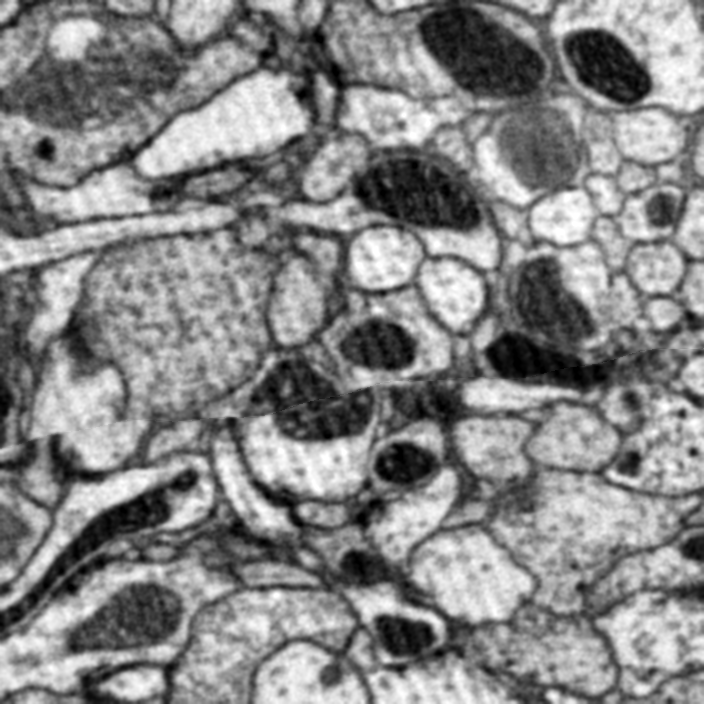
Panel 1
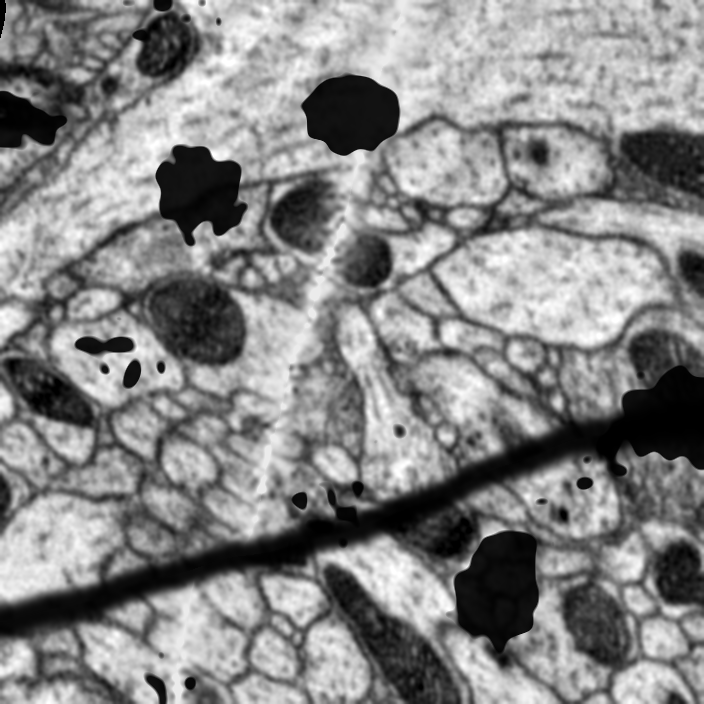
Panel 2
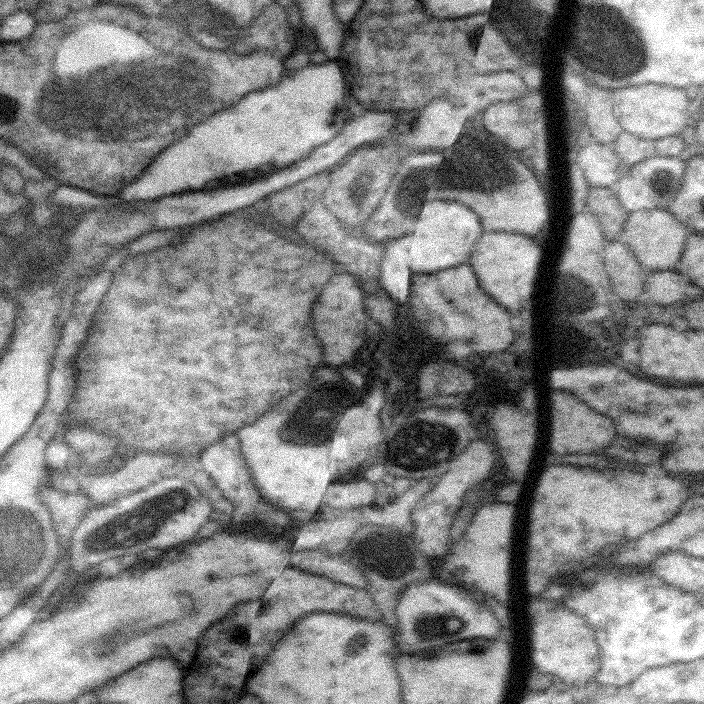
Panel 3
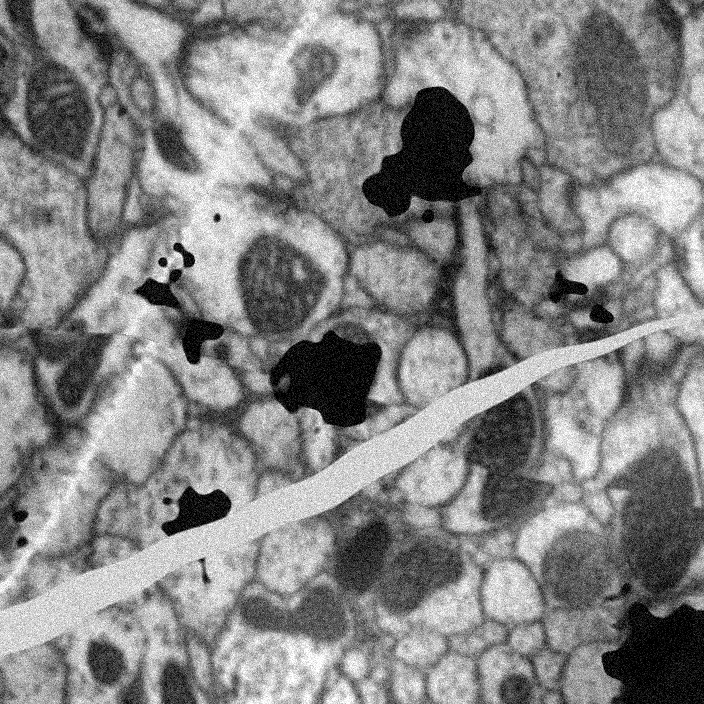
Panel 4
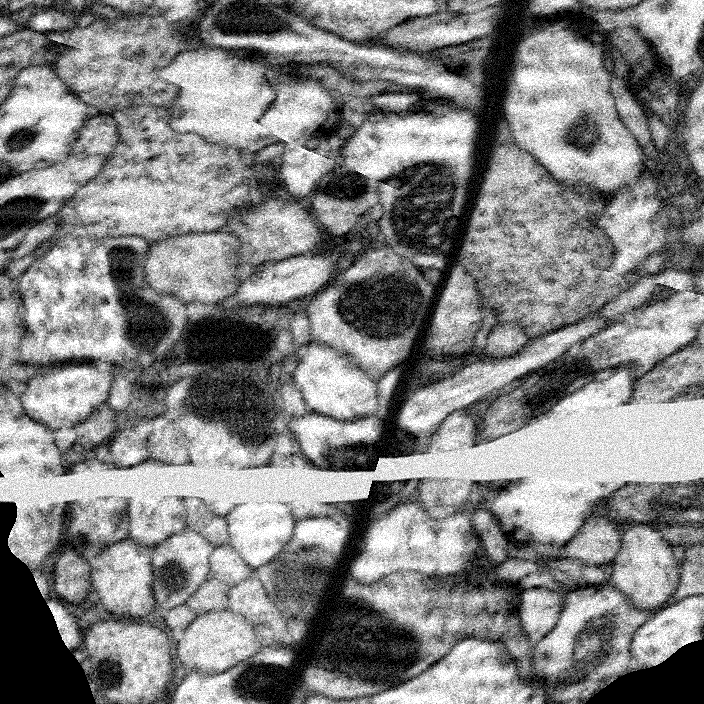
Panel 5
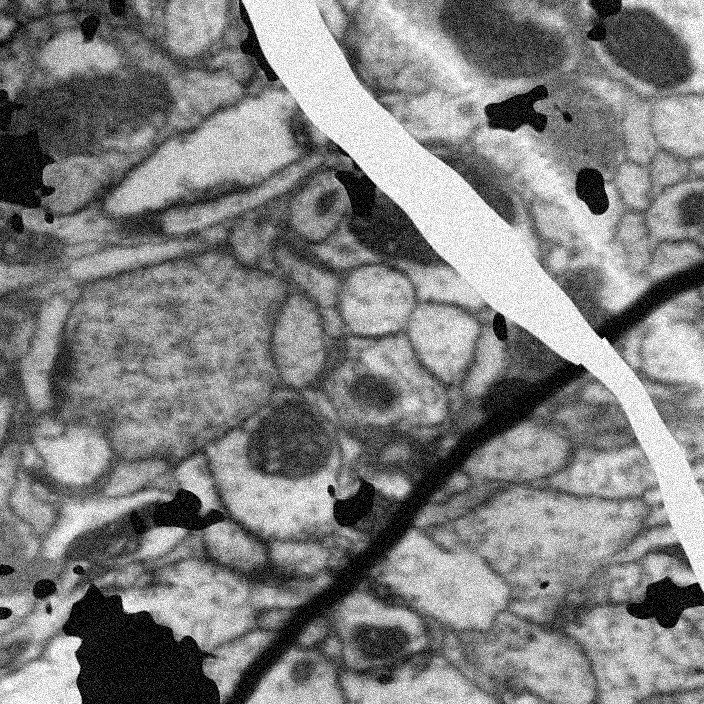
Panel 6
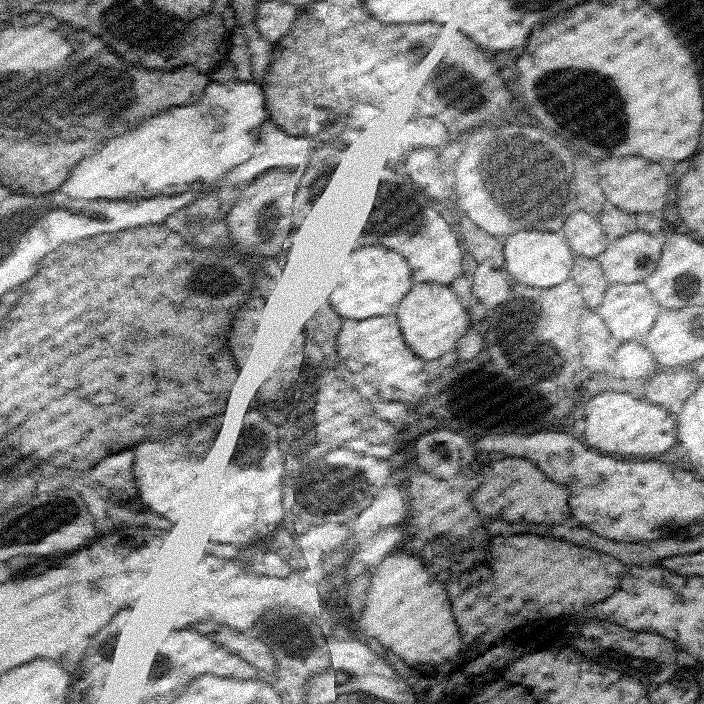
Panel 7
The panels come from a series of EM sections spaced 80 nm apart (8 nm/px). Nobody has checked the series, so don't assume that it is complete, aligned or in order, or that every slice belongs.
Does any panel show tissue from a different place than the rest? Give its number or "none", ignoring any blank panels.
2

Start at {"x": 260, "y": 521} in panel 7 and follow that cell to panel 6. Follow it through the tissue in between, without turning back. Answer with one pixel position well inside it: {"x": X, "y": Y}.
{"x": 295, "y": 498}

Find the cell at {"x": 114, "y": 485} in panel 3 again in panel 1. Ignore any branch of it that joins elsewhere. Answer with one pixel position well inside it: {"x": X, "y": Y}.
{"x": 187, "y": 430}

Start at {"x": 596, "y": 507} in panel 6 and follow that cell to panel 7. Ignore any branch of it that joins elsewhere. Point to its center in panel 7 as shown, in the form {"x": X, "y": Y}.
{"x": 526, "y": 579}

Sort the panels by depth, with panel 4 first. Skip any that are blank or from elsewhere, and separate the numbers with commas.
4, 5, 1, 6, 3, 7

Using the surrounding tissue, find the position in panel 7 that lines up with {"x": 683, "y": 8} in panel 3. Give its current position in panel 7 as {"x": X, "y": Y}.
{"x": 668, "y": 84}

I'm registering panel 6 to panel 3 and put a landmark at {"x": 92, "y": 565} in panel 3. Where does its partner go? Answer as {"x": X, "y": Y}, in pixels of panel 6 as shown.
{"x": 109, "y": 575}

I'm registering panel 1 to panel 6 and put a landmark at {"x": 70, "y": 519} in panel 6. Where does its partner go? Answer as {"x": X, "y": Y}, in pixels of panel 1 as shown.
{"x": 92, "y": 495}

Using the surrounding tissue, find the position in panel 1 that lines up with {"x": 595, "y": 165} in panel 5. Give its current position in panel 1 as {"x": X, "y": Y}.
{"x": 80, "y": 350}

